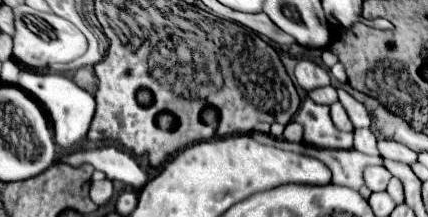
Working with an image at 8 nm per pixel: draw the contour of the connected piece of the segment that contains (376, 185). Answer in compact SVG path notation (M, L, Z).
M367 166L363 172L363 178L365 178L365 184L371 188L371 192L377 192L387 188L391 174L385 166Z

